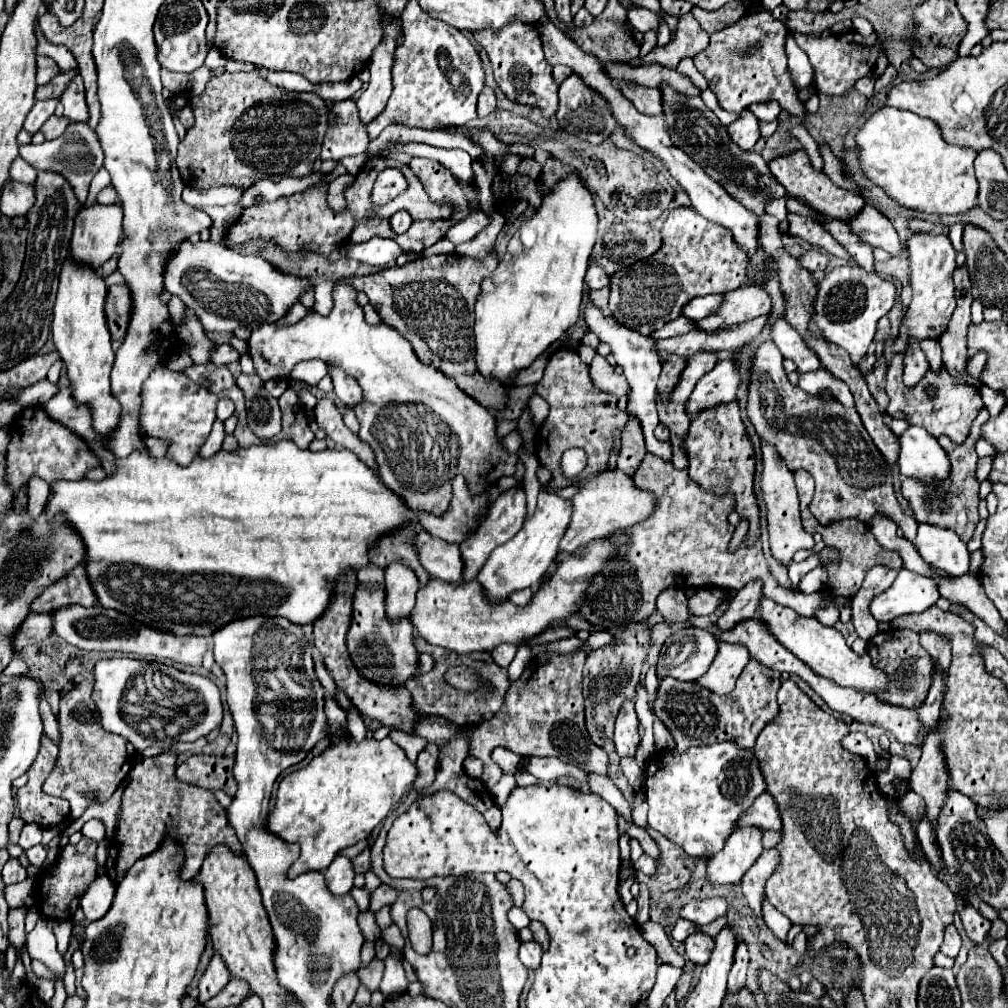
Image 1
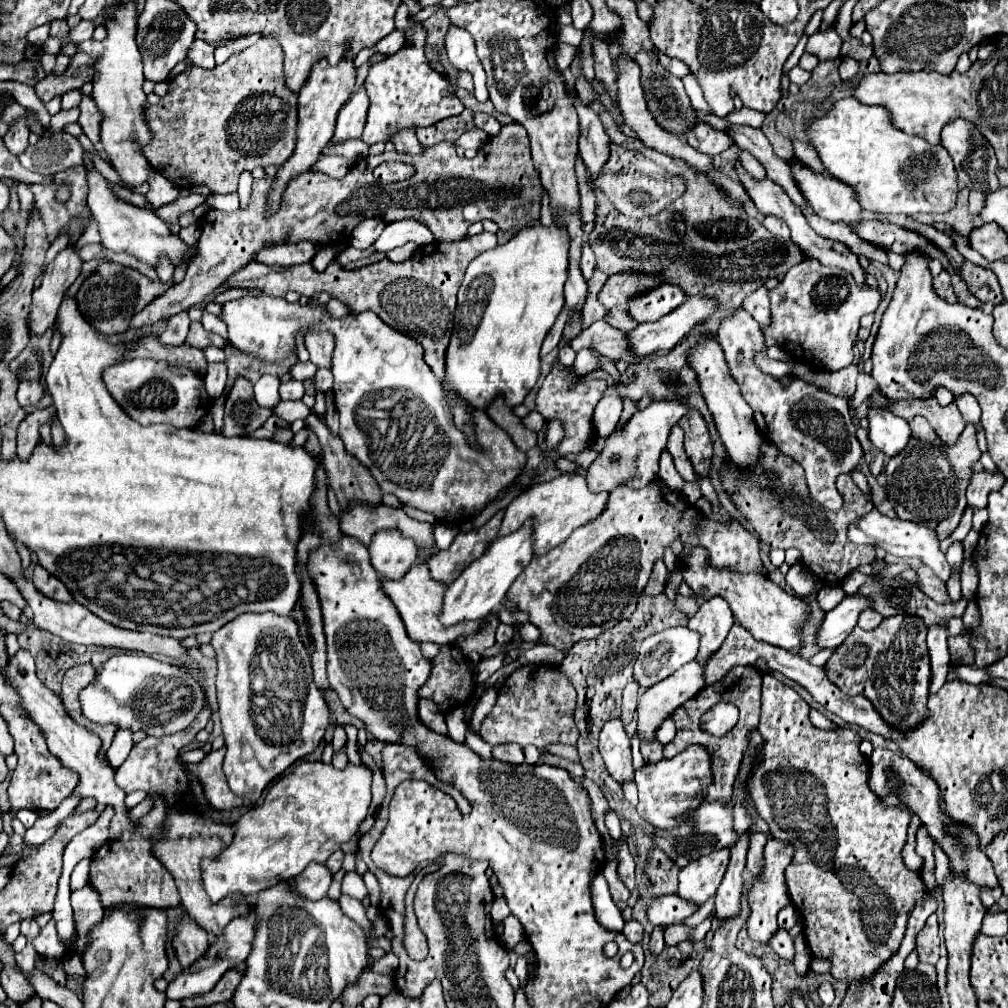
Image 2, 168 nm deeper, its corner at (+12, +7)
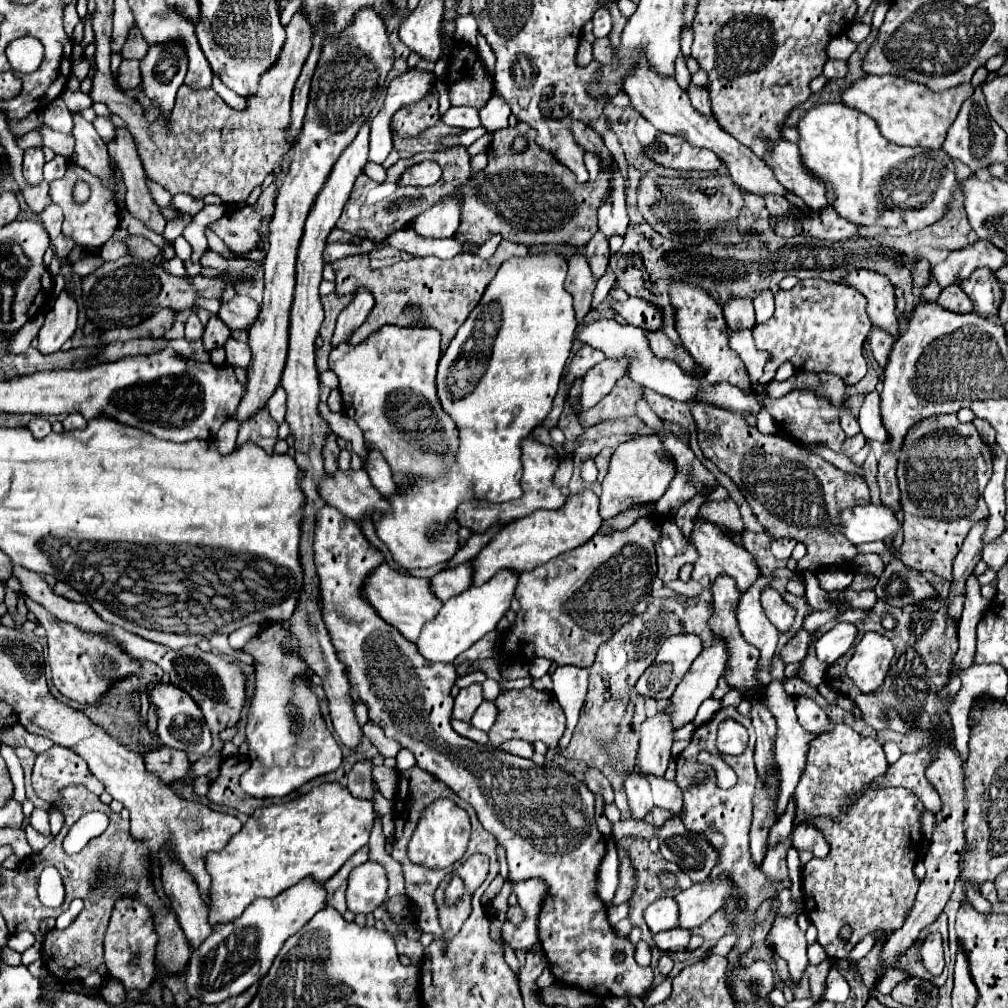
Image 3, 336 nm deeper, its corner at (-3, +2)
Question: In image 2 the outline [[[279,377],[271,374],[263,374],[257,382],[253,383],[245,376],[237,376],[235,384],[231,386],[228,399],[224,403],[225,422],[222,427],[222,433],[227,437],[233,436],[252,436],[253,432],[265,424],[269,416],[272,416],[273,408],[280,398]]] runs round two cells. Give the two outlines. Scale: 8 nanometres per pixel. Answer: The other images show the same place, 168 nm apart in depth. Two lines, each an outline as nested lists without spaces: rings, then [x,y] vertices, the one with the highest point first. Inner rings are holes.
[[[263,374],[257,382],[254,383],[255,399],[260,406],[270,407],[273,409],[280,398],[280,384],[279,377],[271,374]]]
[[[237,376],[230,391],[224,403],[225,422],[222,433],[227,437],[252,436],[272,416],[273,409],[258,404],[254,383],[245,376]]]

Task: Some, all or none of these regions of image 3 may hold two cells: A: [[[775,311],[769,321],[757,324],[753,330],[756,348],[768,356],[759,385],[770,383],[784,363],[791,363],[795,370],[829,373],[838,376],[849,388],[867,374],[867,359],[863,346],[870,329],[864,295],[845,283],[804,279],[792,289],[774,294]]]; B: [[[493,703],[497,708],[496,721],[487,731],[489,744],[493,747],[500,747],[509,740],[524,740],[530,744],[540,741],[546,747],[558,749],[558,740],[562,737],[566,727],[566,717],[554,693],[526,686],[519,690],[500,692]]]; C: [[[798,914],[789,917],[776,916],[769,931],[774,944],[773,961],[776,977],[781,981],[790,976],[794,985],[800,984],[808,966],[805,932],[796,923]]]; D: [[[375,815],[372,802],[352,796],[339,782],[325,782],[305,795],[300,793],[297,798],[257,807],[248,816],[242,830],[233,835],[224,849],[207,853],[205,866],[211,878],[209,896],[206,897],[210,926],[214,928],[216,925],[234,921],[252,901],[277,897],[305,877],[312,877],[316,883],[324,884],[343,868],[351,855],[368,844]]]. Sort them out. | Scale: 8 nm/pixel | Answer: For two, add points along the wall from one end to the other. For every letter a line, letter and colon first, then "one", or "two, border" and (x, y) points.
A: one
B: one
C: two, border (774, 951), (785, 960), (790, 975)
D: one

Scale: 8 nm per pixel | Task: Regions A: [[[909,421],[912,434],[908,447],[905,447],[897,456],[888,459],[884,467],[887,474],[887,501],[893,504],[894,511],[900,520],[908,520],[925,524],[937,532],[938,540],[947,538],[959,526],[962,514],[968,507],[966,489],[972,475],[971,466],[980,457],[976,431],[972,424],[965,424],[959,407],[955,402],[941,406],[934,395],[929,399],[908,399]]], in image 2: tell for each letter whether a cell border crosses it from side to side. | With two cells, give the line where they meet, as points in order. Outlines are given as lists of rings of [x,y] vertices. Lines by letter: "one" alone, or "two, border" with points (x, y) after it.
A: two, border (913, 418), (916, 415), (921, 415), (940, 441), (948, 445), (955, 443), (966, 425)

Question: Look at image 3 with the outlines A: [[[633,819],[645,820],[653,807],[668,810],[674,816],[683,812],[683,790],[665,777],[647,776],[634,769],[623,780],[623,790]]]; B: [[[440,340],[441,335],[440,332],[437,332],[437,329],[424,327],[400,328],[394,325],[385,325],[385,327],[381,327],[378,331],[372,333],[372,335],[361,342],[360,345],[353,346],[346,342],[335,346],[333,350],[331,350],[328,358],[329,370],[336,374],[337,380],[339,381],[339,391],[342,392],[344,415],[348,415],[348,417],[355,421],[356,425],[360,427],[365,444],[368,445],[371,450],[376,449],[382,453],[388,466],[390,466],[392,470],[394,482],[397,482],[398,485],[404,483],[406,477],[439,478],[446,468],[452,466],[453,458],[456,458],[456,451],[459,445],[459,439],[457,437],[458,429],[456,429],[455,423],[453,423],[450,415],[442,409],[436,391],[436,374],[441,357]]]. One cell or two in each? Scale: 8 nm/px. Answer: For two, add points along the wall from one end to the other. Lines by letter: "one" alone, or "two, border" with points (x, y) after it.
A: two, border (647, 777), (652, 802), (655, 805)
B: one

